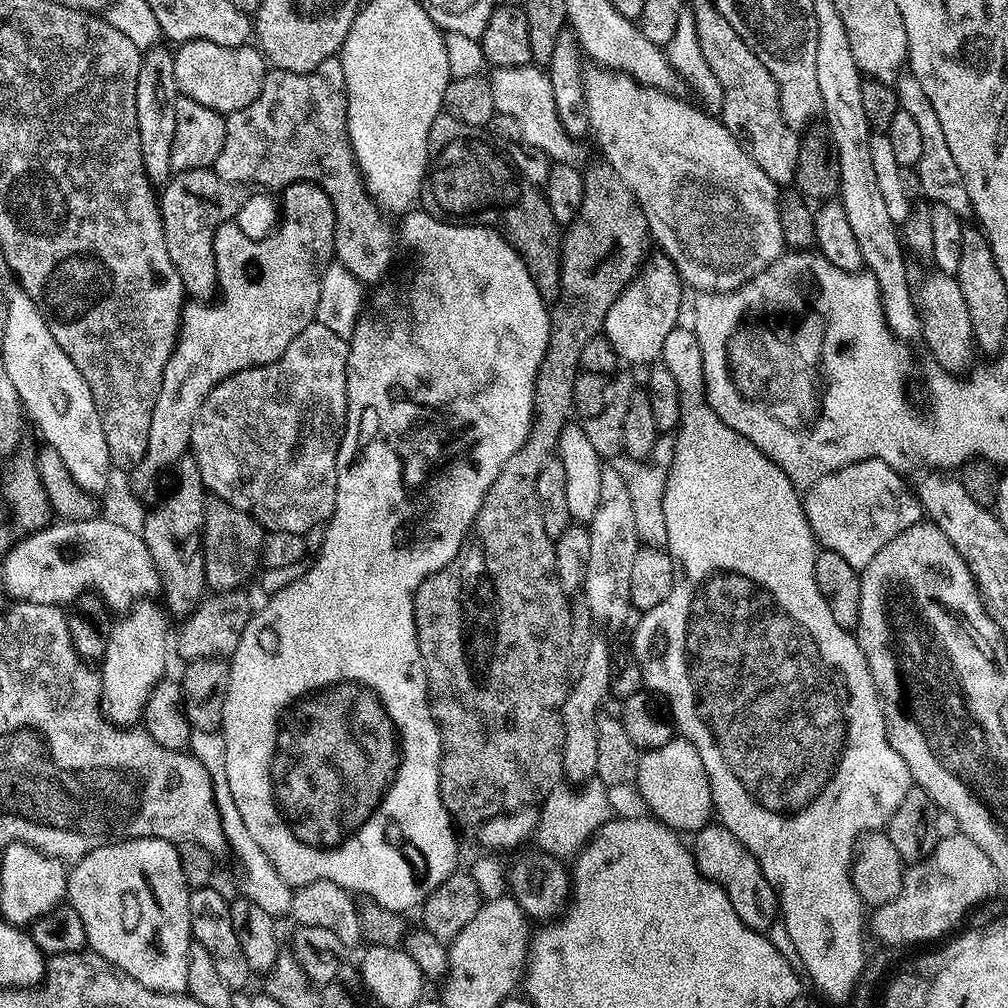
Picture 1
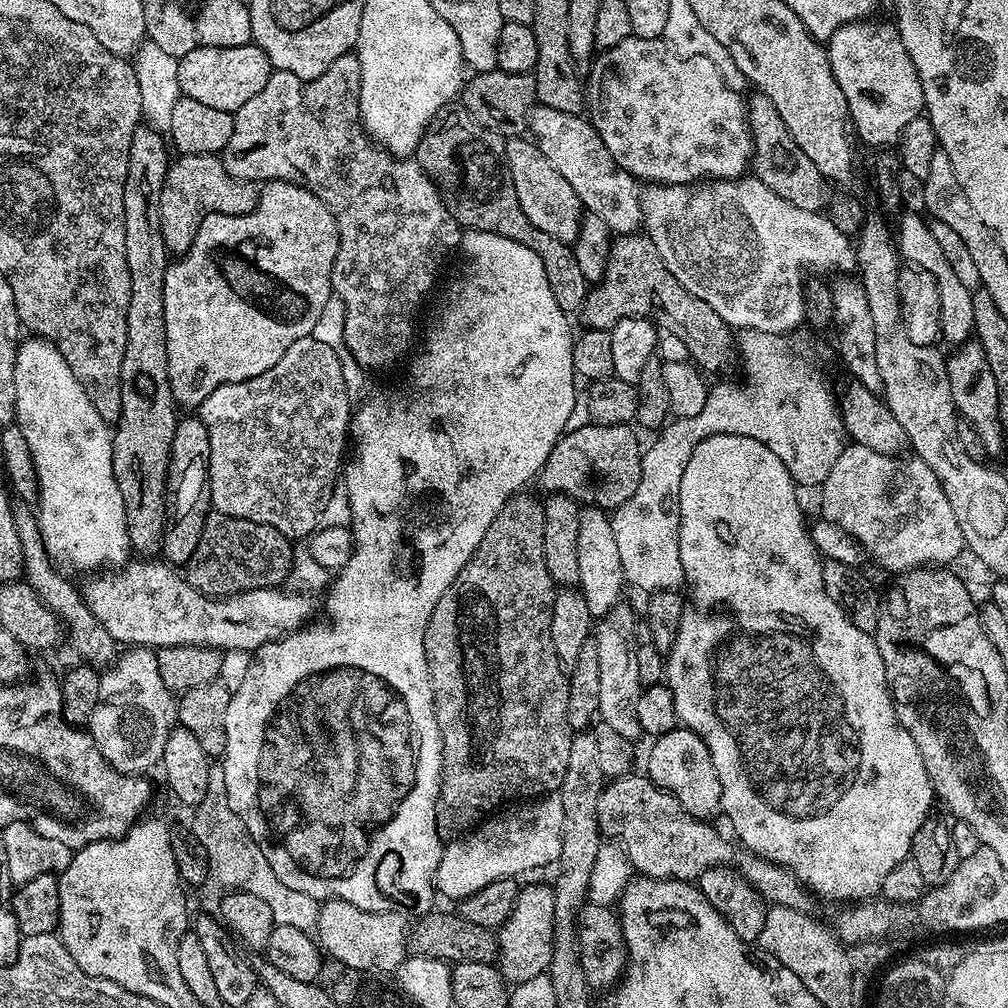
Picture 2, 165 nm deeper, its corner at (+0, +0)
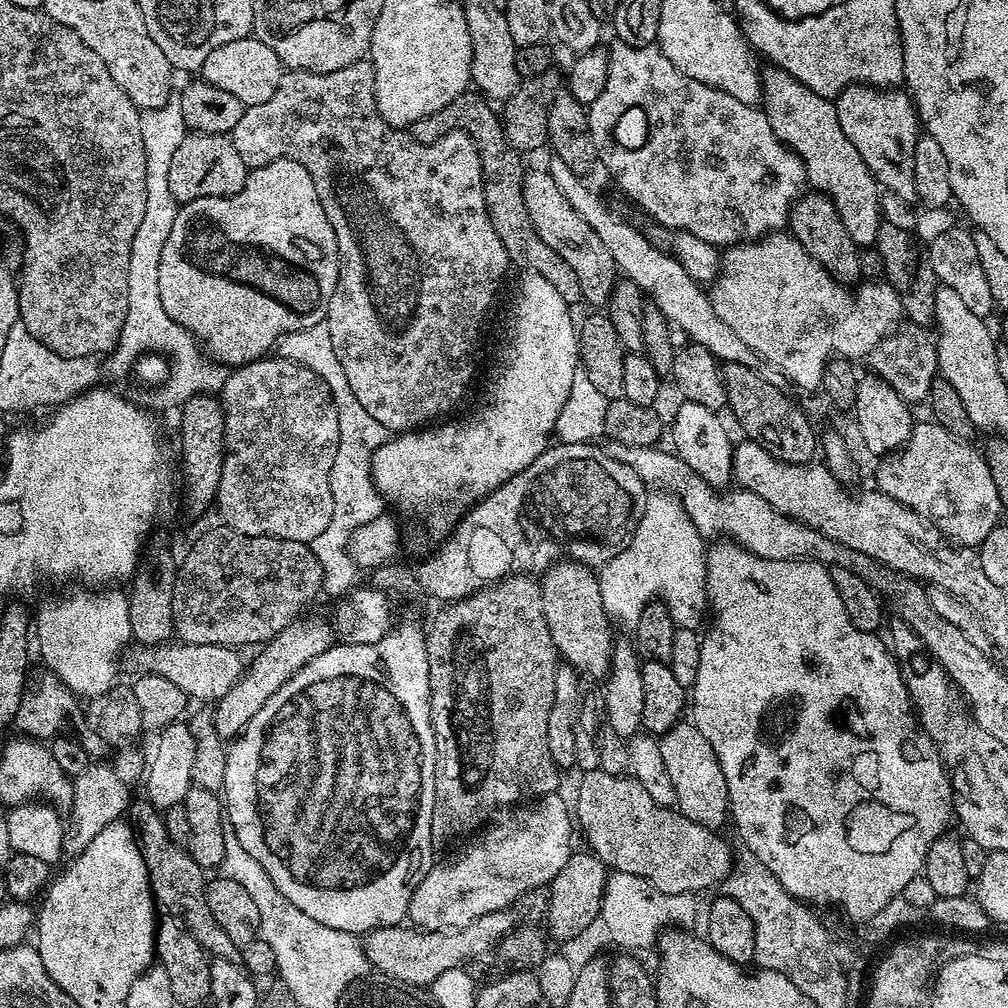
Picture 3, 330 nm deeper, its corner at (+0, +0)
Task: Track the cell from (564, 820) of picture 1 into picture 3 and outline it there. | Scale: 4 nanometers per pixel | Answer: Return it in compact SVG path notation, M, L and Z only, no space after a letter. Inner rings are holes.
M611 871L607 878L607 884L603 890L603 902L600 905L599 919L601 925L604 924L613 942L618 944L622 950L634 950L630 948L646 948L655 945L661 931L669 928L684 928L690 926L696 916L695 897L688 893L666 894L665 891L658 890L656 886L651 886L640 876L628 873Z

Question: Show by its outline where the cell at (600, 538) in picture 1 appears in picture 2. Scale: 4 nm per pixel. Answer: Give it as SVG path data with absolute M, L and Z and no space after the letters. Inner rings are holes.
M621 602L607 618L599 621L594 632L598 646L598 716L610 730L622 734L633 742L642 736L638 720L638 698L642 685L638 678L638 650L636 649L636 625L638 617Z

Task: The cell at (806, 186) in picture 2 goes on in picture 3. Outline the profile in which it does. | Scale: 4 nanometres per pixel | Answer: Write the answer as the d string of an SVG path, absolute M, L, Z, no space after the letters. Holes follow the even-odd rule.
M815 190L805 191L800 199L792 205L792 212L788 215L788 220L791 235L795 236L796 241L839 284L852 286L861 279L858 245L850 238L850 234L846 234L846 226L842 226L842 218L838 218L838 210L828 196L824 195L823 192L817 192Z

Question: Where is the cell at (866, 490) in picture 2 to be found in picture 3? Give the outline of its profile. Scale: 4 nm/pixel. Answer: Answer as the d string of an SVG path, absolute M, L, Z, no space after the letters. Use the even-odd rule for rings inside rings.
M935 422L913 423L910 438L903 448L879 461L875 487L899 504L933 521L949 541L976 548L1001 523L998 486L990 474L985 453L971 443L955 440Z

